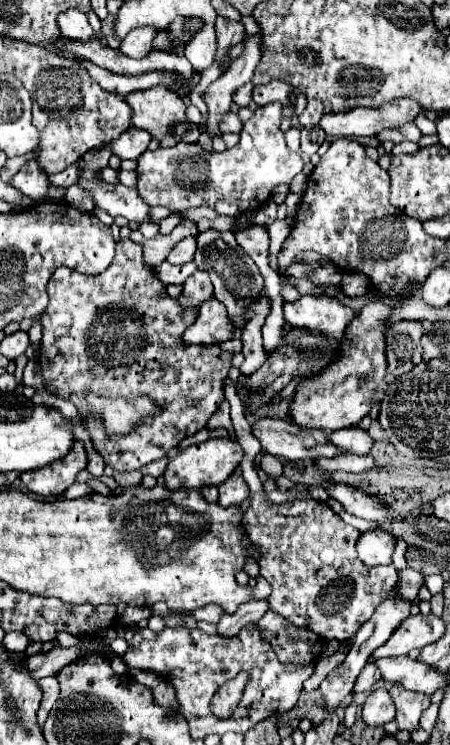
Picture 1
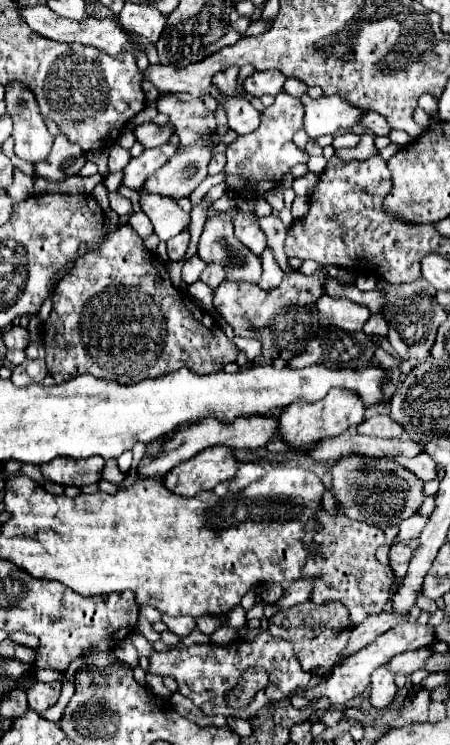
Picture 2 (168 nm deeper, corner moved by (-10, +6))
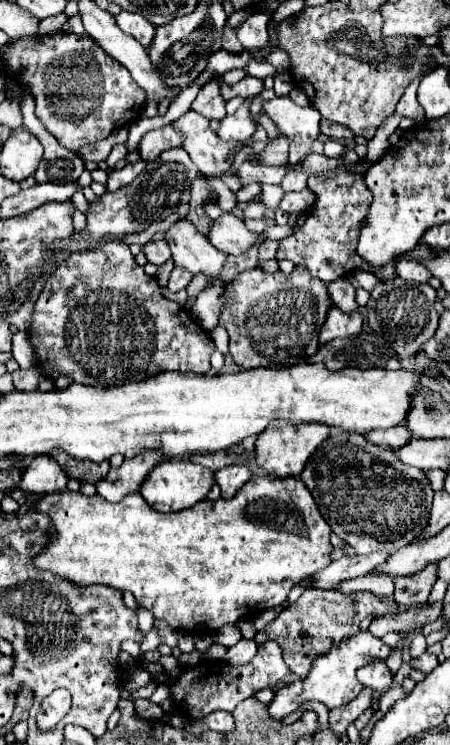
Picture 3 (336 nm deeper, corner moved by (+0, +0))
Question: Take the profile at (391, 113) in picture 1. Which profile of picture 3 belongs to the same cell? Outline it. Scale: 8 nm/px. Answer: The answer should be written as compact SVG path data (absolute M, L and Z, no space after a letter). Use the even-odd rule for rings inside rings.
M288 97L262 101L262 113L276 123L284 137L288 137L290 165L302 163L312 141L320 135L320 113L314 107L298 107Z

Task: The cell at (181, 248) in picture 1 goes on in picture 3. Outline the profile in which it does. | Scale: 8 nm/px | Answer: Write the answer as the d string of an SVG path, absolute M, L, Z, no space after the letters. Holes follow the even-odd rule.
M162 239L162 241L150 241L142 247L148 263L154 263L154 265L162 265L164 261L170 259L170 247L168 243Z

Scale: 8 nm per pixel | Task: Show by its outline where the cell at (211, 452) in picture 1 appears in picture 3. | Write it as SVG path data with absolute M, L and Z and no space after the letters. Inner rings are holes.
M168 459L154 467L140 485L140 495L156 511L182 511L194 503L206 499L210 487L214 485L214 473L202 465L196 465L186 459Z

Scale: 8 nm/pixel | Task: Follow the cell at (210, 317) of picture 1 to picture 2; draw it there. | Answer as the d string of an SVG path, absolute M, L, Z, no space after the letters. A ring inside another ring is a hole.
M318 271L310 277L302 273L292 273L286 275L280 287L274 291L262 291L258 285L252 283L224 281L214 291L214 305L234 329L234 335L254 337L262 341L262 355L266 359L290 361L294 355L304 351L308 339L312 339L318 331L320 323L316 313L316 299L324 295L322 275L324 271Z

